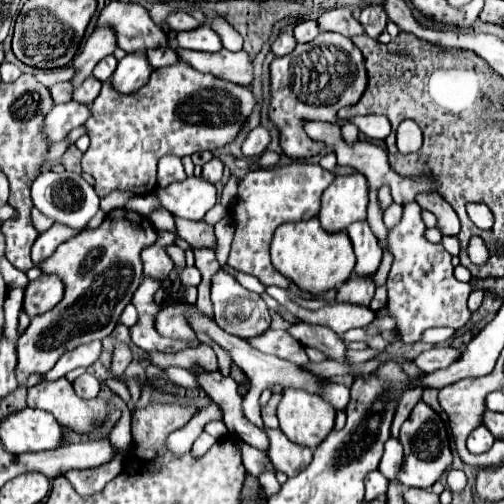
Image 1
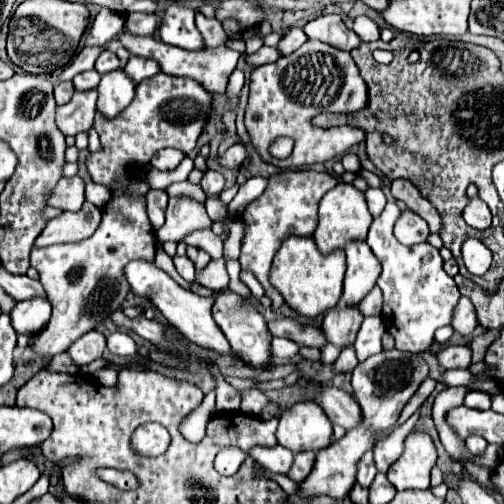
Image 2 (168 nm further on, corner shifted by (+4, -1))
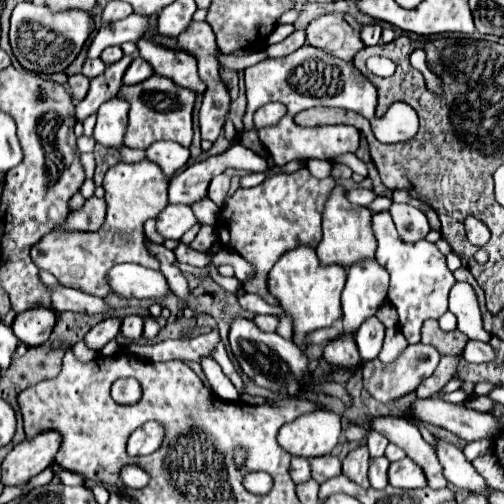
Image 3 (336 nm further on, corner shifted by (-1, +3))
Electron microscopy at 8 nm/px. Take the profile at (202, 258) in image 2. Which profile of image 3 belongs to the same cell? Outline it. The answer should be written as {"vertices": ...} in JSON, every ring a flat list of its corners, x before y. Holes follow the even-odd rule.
{"vertices":[[202,226,198,236,194,238,194,242,190,244,192,248,200,250,200,252,206,252,214,242,218,242,218,236,216,236,216,228,214,226]]}

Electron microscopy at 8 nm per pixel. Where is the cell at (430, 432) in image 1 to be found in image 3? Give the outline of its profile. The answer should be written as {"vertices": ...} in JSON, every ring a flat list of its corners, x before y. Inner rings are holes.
{"vertices":[[410,458,392,462,388,468,388,480,396,488,424,488,426,486,426,476,422,468,414,464]]}

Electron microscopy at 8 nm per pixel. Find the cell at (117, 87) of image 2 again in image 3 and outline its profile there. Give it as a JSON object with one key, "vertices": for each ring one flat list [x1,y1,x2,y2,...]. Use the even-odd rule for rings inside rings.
{"vertices":[[120,98,104,102,98,110,94,140,104,148,120,148,126,132,126,116,128,116,128,102]]}

